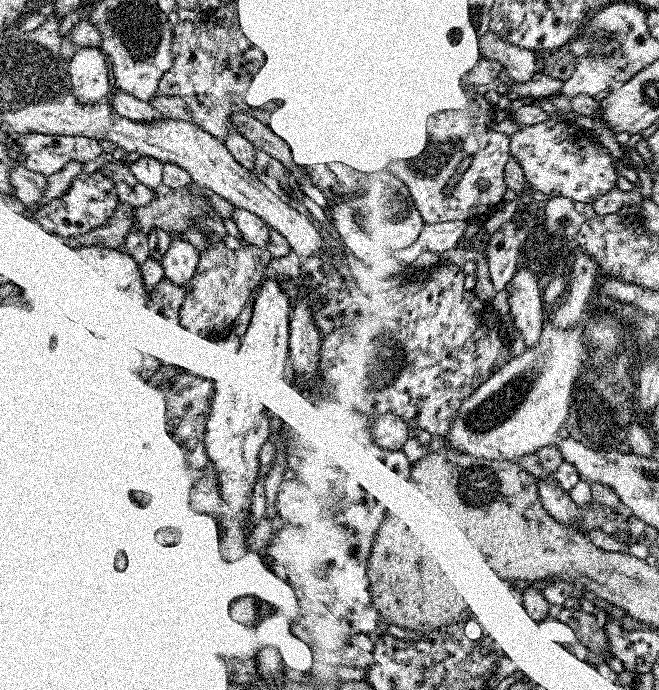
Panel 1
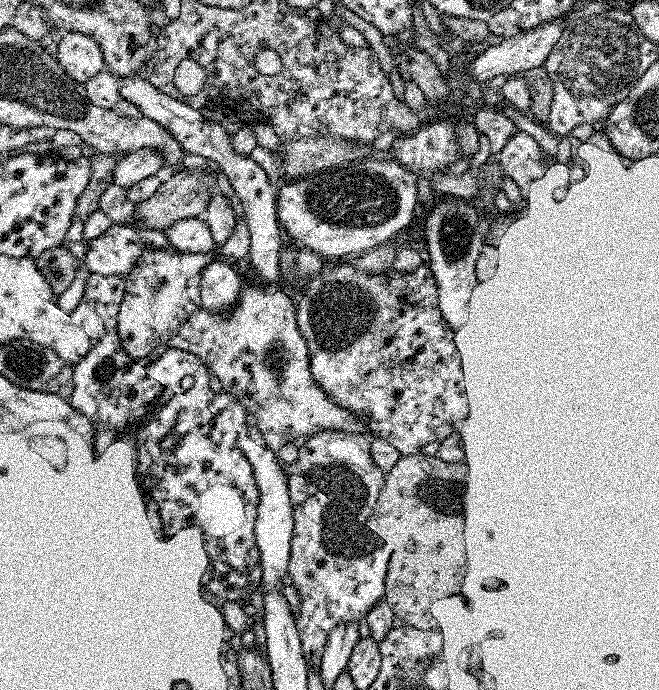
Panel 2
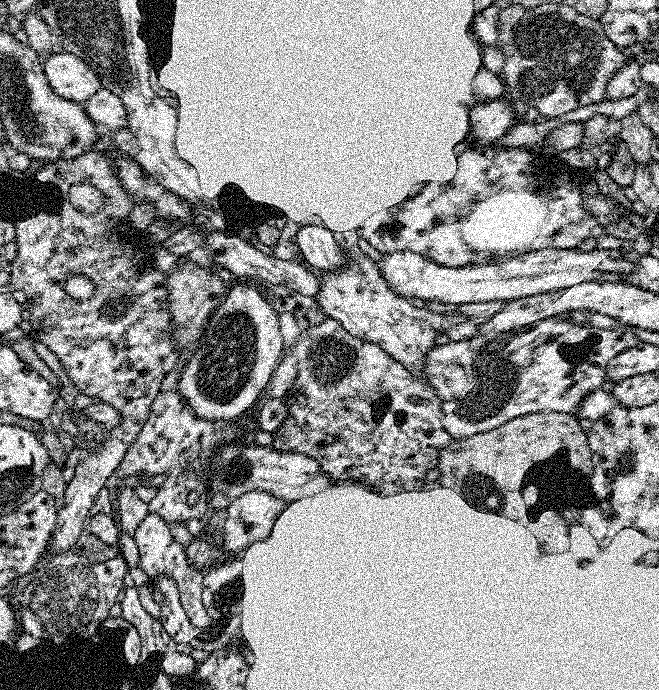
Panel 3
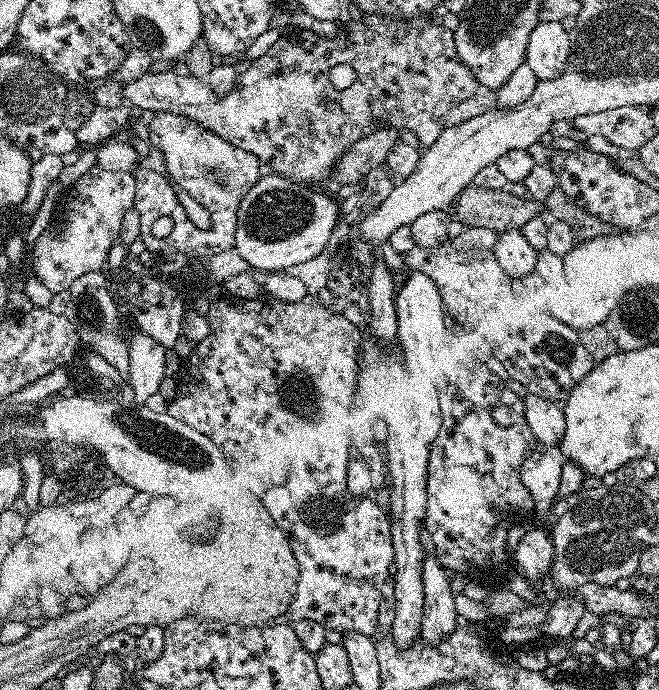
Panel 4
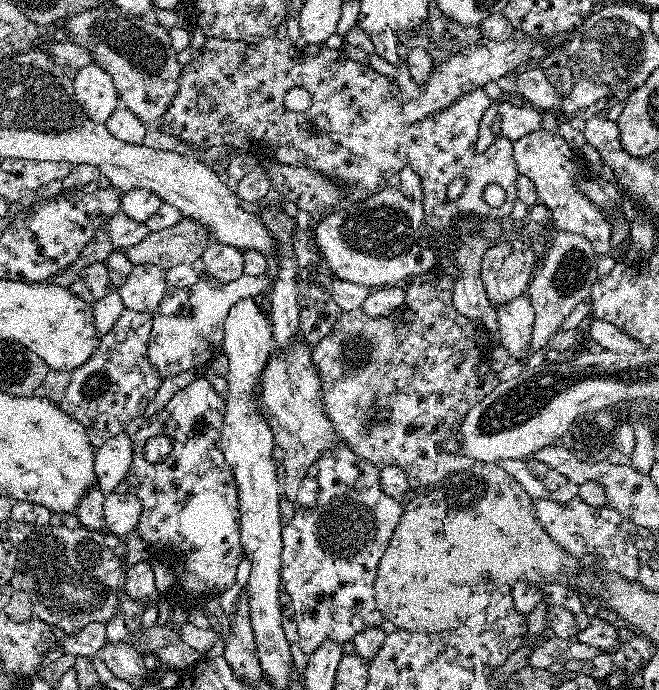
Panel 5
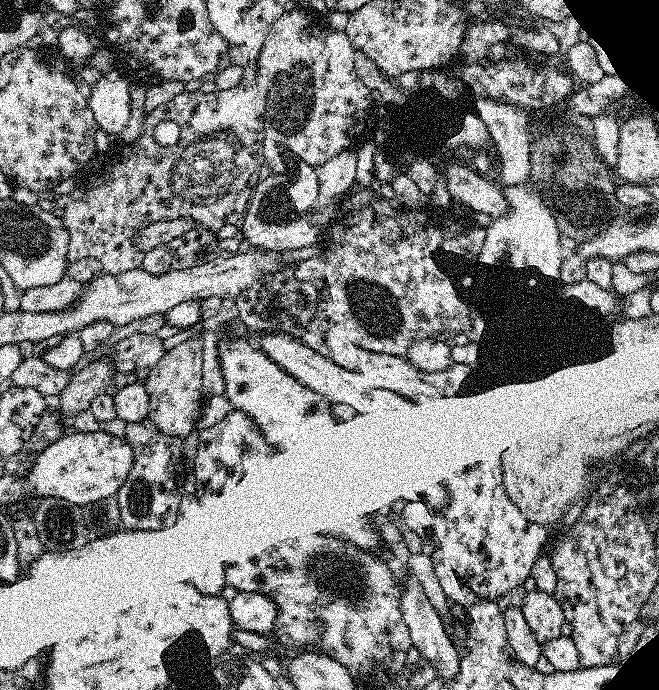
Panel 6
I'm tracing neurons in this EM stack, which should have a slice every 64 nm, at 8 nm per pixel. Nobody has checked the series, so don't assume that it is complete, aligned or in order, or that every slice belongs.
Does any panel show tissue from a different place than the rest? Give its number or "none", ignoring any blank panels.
none

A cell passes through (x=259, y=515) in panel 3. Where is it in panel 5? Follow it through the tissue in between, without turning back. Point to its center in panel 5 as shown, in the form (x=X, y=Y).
(x=507, y=269)

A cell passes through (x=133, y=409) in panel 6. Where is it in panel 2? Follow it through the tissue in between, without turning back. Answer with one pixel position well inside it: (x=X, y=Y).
(x=113, y=255)

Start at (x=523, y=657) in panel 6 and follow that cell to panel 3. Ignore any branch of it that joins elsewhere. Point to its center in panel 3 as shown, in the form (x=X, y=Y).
(x=639, y=359)

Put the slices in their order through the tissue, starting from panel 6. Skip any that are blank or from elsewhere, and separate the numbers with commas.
6, 1, 4, 5, 3, 2

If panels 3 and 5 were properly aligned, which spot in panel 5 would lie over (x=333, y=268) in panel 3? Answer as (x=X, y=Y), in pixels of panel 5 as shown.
(x=261, y=349)

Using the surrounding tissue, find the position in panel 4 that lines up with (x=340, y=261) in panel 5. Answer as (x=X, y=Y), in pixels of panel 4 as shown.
(x=319, y=239)

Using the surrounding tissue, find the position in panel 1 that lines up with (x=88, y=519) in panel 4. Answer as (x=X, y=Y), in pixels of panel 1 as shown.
(x=601, y=470)

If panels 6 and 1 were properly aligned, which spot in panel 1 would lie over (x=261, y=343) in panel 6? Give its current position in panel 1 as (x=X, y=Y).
(x=292, y=322)

